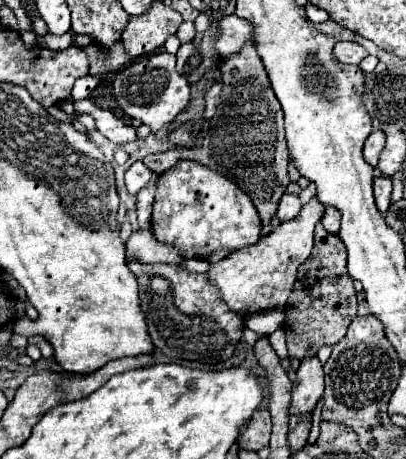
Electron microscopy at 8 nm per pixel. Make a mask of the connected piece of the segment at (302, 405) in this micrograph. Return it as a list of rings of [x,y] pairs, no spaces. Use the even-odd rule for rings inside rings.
[[[312,349],[304,355],[300,369],[296,371],[298,379],[292,387],[292,403],[290,403],[290,415],[306,417],[318,403],[318,399],[324,393],[324,375],[322,375],[322,363],[318,361],[316,353]]]

